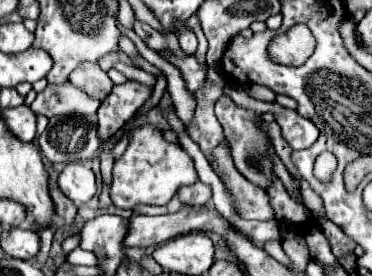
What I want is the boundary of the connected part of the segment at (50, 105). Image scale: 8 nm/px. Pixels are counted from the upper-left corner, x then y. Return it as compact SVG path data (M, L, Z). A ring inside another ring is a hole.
M65 82L61 86L47 84L43 92L37 94L31 108L37 114L43 114L47 118L53 118L57 114L65 112L77 112L77 114L95 114L99 108L99 100L89 98L83 90L77 90L71 82Z

